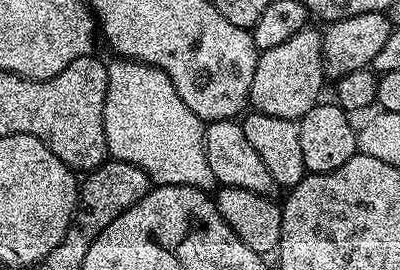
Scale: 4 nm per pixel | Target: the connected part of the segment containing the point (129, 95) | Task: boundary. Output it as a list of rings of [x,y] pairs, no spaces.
[[[115,58],[108,67],[108,93],[104,101],[104,133],[106,134],[106,150],[114,159],[143,167],[151,180],[158,185],[180,185],[195,187],[197,191],[213,192],[219,186],[214,176],[212,165],[208,165],[206,156],[206,127],[204,120],[176,93],[176,85],[166,76],[161,67],[151,67],[148,63],[140,63]]]

